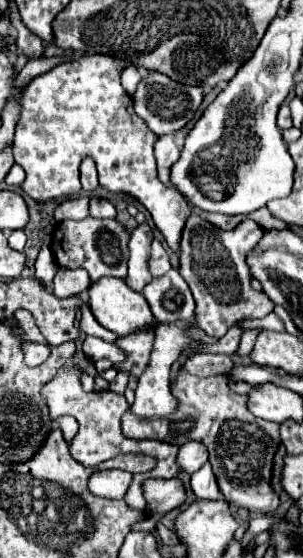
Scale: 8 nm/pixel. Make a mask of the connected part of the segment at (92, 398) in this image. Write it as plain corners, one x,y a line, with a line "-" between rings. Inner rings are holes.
67,362
67,368
63,366
57,376
47,382
41,390
45,402
49,408
49,414
52,419
56,419
62,415
71,415
77,418
79,422
79,432
77,436
71,440
69,444
69,450
71,450
71,456
87,466
87,468
93,468
117,454
127,454
127,452
143,452
143,454
151,454
157,458
157,466
153,472
145,472
145,474
133,474
133,480
129,484
129,490
125,492
123,500
133,506
133,510
145,510
145,498
143,498
143,492
141,492
141,484
145,478
175,478
179,468
175,464
175,458
177,458
177,446
175,444
167,444
167,442
159,442
159,440
133,440
133,438
127,438
123,436
121,432
121,416
127,412
129,404
125,402
123,396
119,394
113,394
113,392
83,392
81,390
81,378
79,378
79,368
73,364
73,362

